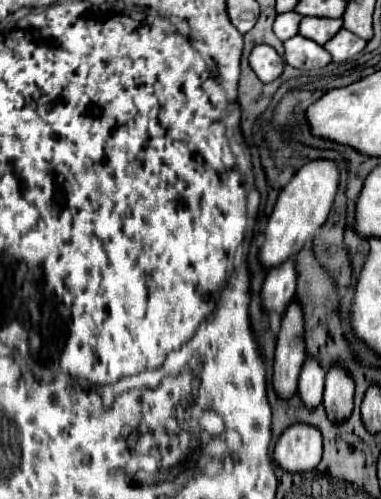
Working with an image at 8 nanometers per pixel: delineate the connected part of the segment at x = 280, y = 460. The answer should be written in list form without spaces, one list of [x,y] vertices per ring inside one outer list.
[[[295,422],[281,434],[273,458],[287,472],[307,472],[319,464],[321,454],[323,454],[321,432],[311,424]]]

